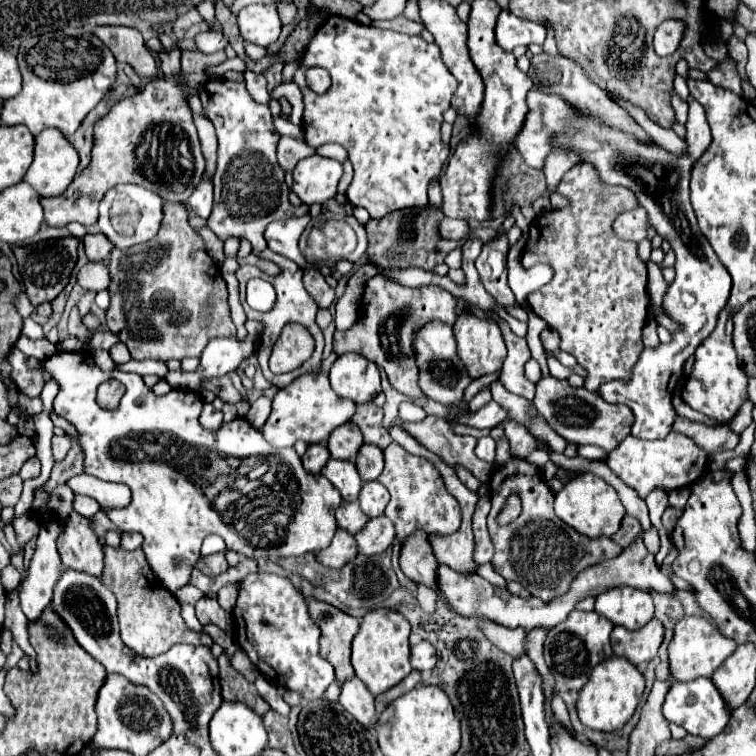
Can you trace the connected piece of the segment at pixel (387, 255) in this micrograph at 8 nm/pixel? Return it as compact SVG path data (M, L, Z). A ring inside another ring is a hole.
M427 205L423 209L401 209L381 219L369 219L365 223L369 239L367 247L369 259L381 267L391 267L391 269L409 269L413 265L425 271L433 271L435 265L443 263L445 257L457 247L455 241L443 239L439 235L441 219L443 213L433 205Z

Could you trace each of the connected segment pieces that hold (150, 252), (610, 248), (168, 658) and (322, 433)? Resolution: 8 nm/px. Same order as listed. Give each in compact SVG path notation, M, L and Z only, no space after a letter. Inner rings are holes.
M179 203L163 205L163 221L157 237L131 249L113 249L109 255L111 271L111 305L105 311L107 329L115 333L131 353L131 359L185 359L201 355L203 347L217 335L235 335L235 325L229 315L227 287L217 263L207 255L203 239L187 223L187 213Z
M575 165L559 181L557 195L569 201L563 209L549 209L533 219L529 227L529 239L523 253L523 267L529 269L537 263L547 263L553 267L553 279L539 291L531 293L533 311L547 321L561 337L561 349L571 353L581 367L589 371L585 387L597 391L599 385L611 379L625 379L637 361L637 355L643 351L641 331L647 321L649 295L647 295L647 263L637 255L637 243L623 241L613 231L613 221L625 213L637 209L635 193L617 185L603 185L595 165Z
M71 569L63 571L61 579L55 585L51 607L71 627L79 645L95 661L99 661L107 673L119 673L135 685L149 687L155 695L161 697L165 709L173 717L173 723L179 725L179 733L183 733L183 737L187 737L191 745L211 745L207 725L213 713L219 709L221 689L219 689L217 659L213 657L209 647L195 647L181 643L173 645L167 653L157 655L153 659L145 659L131 653L119 637L115 595L101 583L99 577L91 577L79 571Z
M311 373L301 375L291 385L279 389L273 397L273 411L267 419L267 423L261 427L261 433L267 443L275 447L293 447L295 441L305 443L325 443L333 429L339 425L351 421L355 415L357 405L351 399L343 399L335 395L335 391L329 385L329 379L325 373Z

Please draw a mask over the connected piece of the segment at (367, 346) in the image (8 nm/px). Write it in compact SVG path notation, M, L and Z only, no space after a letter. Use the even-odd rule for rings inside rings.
M373 277L367 281L363 299L361 299L361 317L347 331L335 331L333 351L337 355L343 353L359 353L369 361L381 365L389 377L389 383L409 399L421 399L425 393L419 389L419 367L415 361L415 333L423 329L429 321L455 321L455 305L457 299L437 285L425 287L403 287L385 277Z

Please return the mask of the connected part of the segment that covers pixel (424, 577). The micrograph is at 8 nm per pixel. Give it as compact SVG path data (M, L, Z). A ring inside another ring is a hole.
M419 531L403 543L399 565L401 565L401 571L413 583L425 585L425 587L437 591L439 585L435 585L435 569L439 567L439 563L435 561L427 533Z

